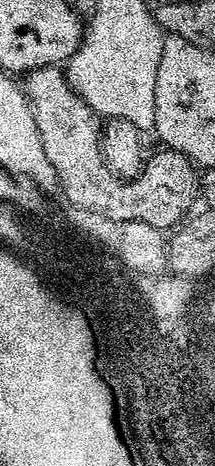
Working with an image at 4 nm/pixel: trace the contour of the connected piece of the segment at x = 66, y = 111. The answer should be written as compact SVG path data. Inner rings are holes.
M60 66L37 67L34 71L28 72L23 79L23 90L25 96L29 98L35 125L39 129L39 137L43 141L43 153L47 153L47 161L51 161L57 174L59 191L62 191L75 206L82 207L85 211L94 211L95 216L101 219L107 215L114 219L132 218L140 223L162 229L176 228L194 210L193 202L198 202L199 199L199 179L195 174L195 164L183 153L168 152L169 187L144 187L139 183L140 181L128 181L122 186L121 183L113 179L112 175L109 175L111 168L108 167L104 153L101 151L102 116L94 113L87 105L87 101L83 101L83 97L77 95L77 90L69 84L69 79Z

